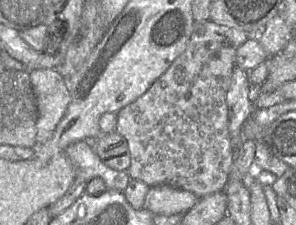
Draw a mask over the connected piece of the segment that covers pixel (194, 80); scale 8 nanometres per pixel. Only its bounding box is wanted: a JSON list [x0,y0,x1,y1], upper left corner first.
[115,20,251,198]

